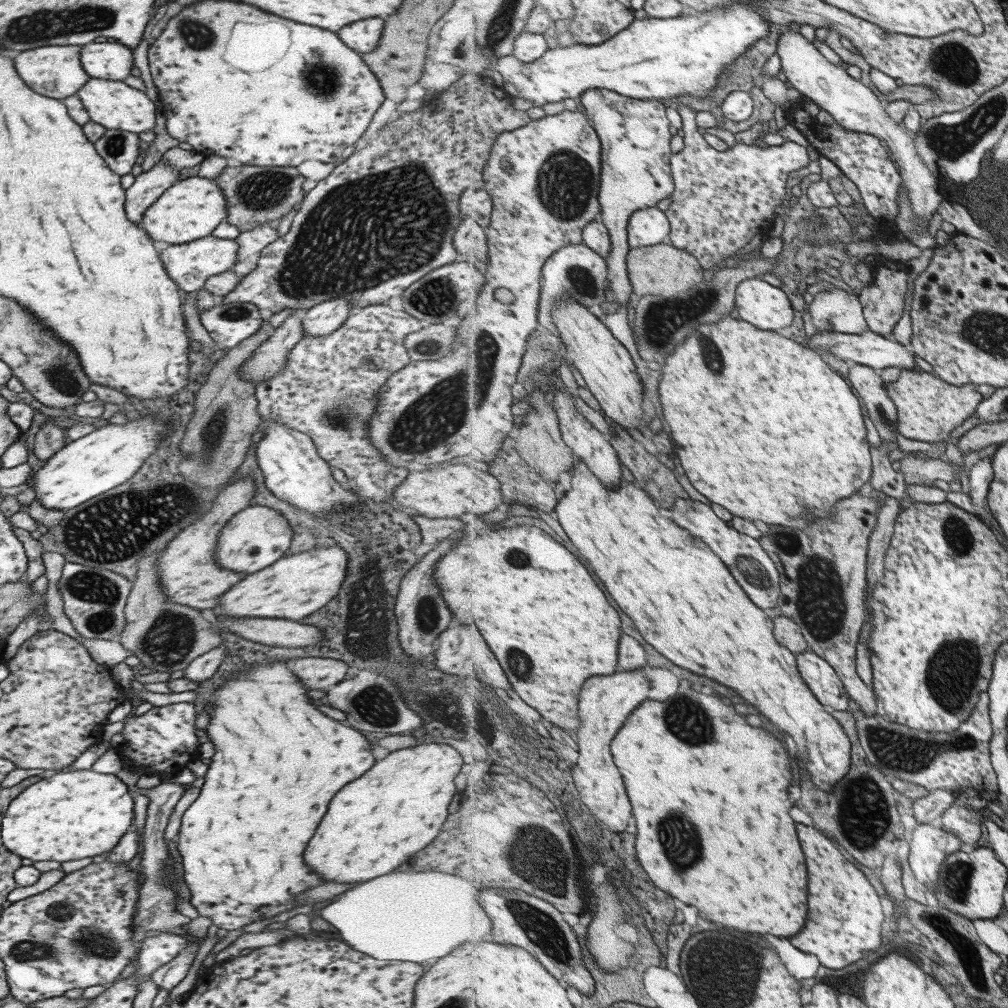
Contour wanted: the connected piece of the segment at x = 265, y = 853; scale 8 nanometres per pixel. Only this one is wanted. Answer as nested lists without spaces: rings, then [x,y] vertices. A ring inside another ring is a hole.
[[[274,660],[270,663],[260,663],[254,666],[251,670],[239,672],[234,679],[223,683],[214,692],[215,706],[210,708],[208,712],[209,721],[205,732],[207,740],[213,745],[215,754],[210,758],[211,763],[203,777],[203,785],[199,795],[183,812],[178,833],[175,835],[177,851],[181,855],[183,880],[190,892],[189,902],[191,906],[195,908],[198,916],[206,916],[213,926],[223,928],[226,931],[239,930],[245,924],[251,924],[255,920],[271,918],[276,914],[291,910],[298,894],[301,894],[305,888],[315,888],[323,882],[303,862],[303,850],[307,846],[305,842],[313,836],[313,830],[315,830],[317,822],[321,820],[321,816],[325,814],[325,806],[331,800],[331,796],[335,794],[335,790],[339,790],[347,782],[359,778],[361,774],[367,773],[367,770],[375,762],[371,755],[373,747],[368,742],[370,736],[347,726],[344,722],[335,721],[327,718],[323,713],[319,713],[319,709],[305,695],[308,688],[284,665],[283,660]]]

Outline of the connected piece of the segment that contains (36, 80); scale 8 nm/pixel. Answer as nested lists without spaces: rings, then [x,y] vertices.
[[[82,45],[41,46],[41,48],[25,50],[13,60],[13,66],[21,76],[21,80],[25,80],[25,84],[31,86],[31,90],[48,98],[61,100],[75,95],[87,82],[88,76],[79,60],[81,47]]]

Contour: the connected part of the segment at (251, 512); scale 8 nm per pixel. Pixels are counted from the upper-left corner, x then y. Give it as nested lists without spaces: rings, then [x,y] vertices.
[[[248,506],[233,515],[221,528],[217,537],[214,559],[224,569],[238,573],[257,572],[283,556],[289,548],[293,532],[286,518],[267,506]]]

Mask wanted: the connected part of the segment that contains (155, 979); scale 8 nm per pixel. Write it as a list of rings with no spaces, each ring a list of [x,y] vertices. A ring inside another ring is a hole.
[[[187,940],[183,950],[175,958],[166,962],[163,966],[158,966],[150,974],[150,980],[153,984],[167,992],[171,991],[173,987],[185,978],[198,946],[199,944],[191,945]]]

